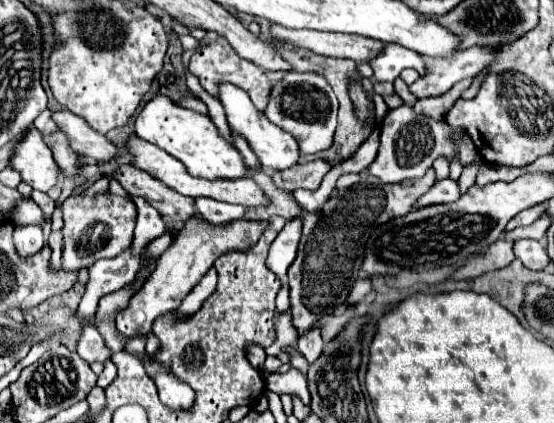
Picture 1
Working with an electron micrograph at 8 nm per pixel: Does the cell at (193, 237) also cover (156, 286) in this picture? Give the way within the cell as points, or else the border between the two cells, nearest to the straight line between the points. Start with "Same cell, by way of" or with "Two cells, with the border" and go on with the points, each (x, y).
Same cell, by way of (163, 274)

